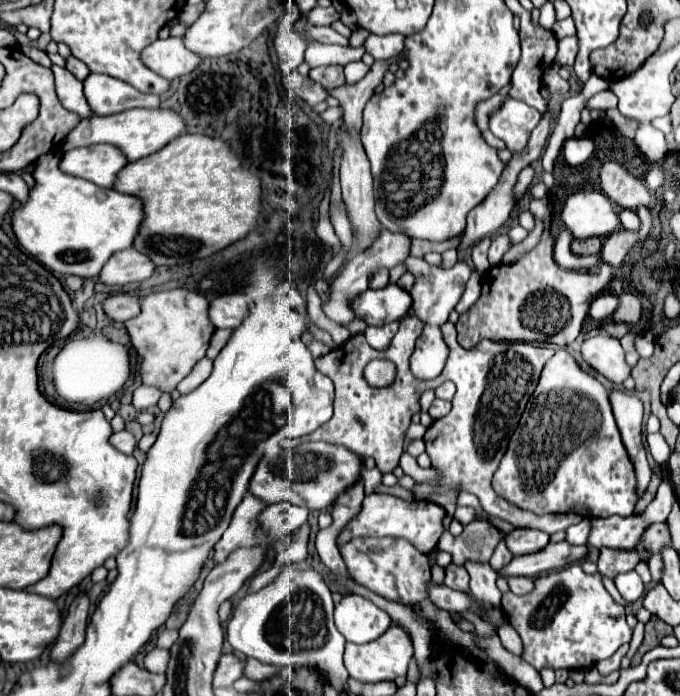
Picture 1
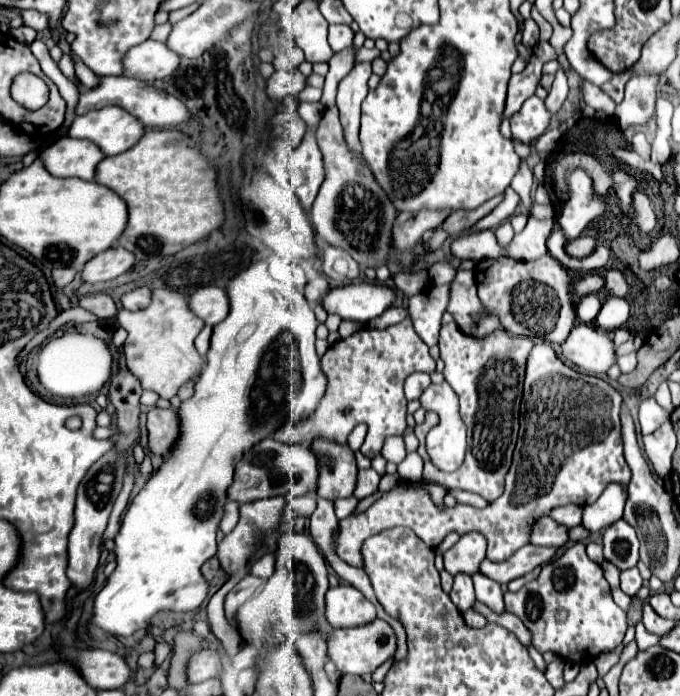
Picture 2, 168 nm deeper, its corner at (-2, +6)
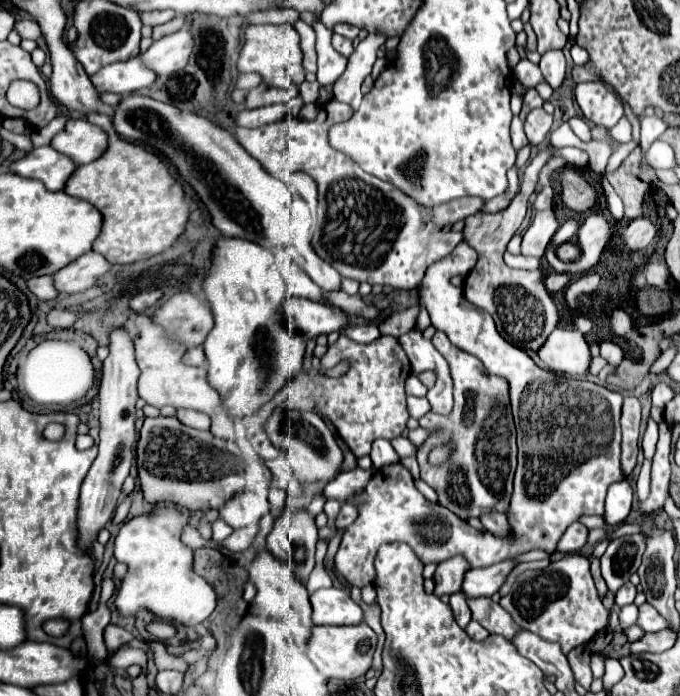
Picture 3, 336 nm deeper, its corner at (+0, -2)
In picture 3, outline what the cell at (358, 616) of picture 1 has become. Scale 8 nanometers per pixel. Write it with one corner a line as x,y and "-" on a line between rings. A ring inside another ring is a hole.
331,586
311,594
313,622
317,626
351,626
363,622
363,608
353,602
345,586

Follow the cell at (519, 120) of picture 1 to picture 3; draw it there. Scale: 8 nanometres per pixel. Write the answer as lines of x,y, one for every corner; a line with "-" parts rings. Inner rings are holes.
543,108
531,110
525,118
525,124
523,124
523,130
529,138
529,144
545,142
551,132
551,124
553,124
553,116
547,114

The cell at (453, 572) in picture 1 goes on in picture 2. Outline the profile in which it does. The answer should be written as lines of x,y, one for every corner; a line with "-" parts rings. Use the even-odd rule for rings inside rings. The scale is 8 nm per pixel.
455,576
455,582
453,582
453,590
451,590
451,600
453,600
453,604
461,610
461,612
465,612
465,610
469,610
469,608
473,608
473,604
475,604
475,592
473,592
473,582
471,582
471,576

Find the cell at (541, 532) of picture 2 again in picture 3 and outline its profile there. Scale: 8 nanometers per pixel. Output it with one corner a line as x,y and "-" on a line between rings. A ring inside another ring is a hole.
573,522
565,534
561,536
561,540
557,542
557,552
579,552
587,542
587,528
579,522

